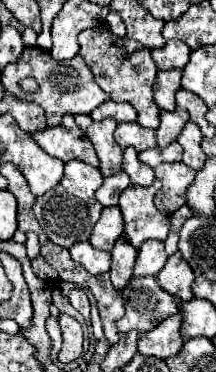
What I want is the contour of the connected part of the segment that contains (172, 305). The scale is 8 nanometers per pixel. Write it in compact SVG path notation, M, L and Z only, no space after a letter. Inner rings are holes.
M133 276L129 284L121 290L121 296L125 302L125 316L115 322L119 332L137 330L143 334L153 330L171 314L179 312L175 298L161 290L157 278L153 276Z

